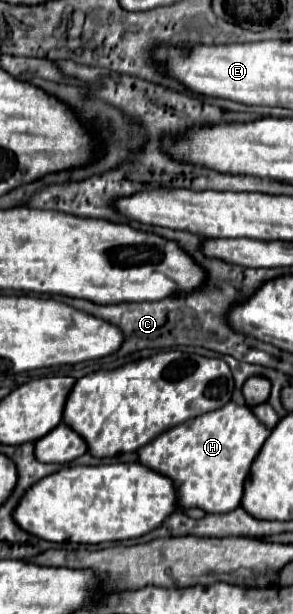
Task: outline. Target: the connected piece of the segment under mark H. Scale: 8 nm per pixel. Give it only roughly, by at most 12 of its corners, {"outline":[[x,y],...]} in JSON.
{"outline":[[233,400],[139,450],[181,508],[229,512],[271,430]]}

